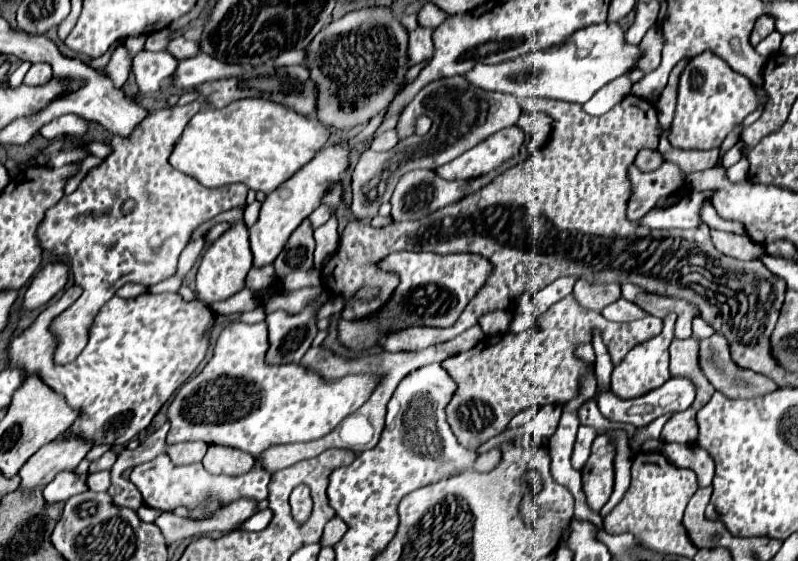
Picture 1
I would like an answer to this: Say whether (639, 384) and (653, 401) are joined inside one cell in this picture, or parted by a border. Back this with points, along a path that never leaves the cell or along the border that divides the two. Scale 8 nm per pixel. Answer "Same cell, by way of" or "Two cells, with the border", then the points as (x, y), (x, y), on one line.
Two cells, with the border (610, 390), (619, 399), (636, 399), (638, 396), (645, 396), (648, 392), (656, 391), (656, 388), (663, 386), (671, 377)

